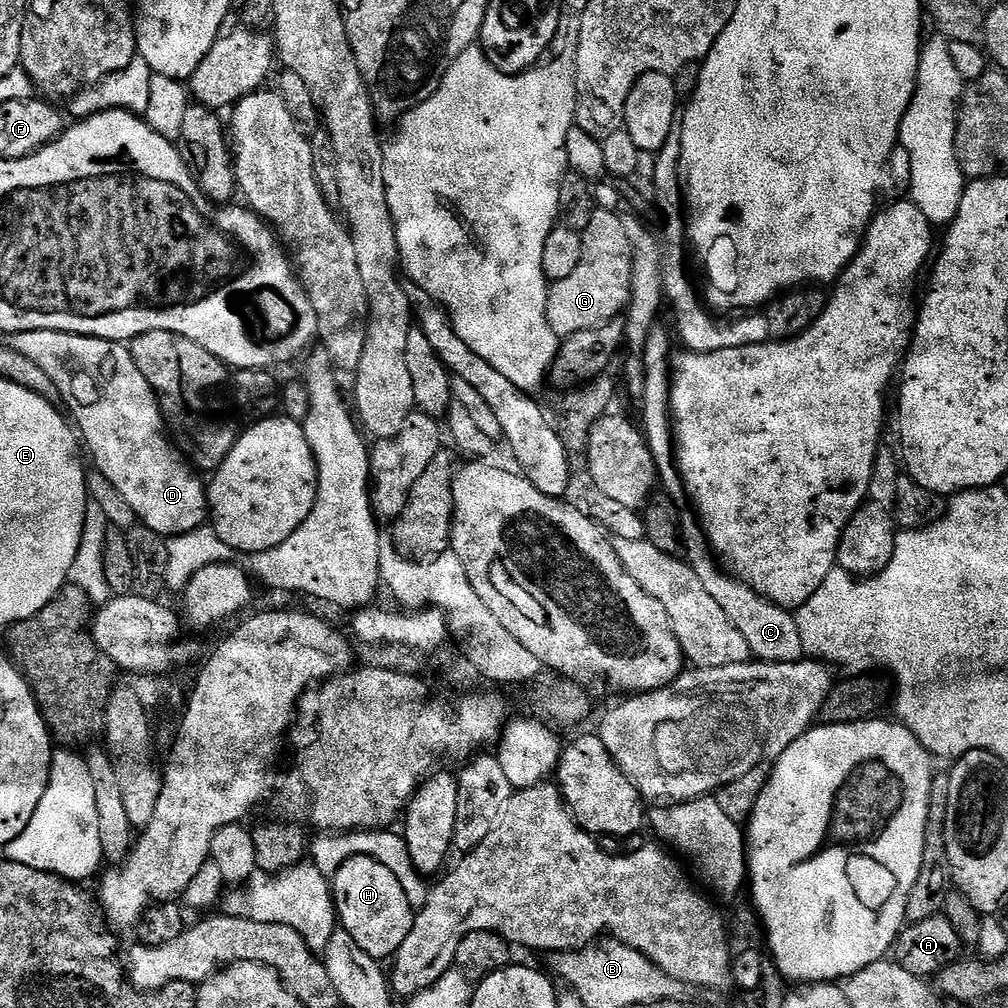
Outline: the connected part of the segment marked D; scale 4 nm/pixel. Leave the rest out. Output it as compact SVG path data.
M30 330L11 333L6 344L23 357L30 358L30 362L38 365L38 370L44 371L50 377L50 382L58 386L61 401L67 404L68 400L67 411L70 416L72 411L71 419L86 448L88 443L88 448L92 451L92 460L96 463L93 465L118 488L143 527L154 530L159 536L171 538L201 527L209 519L205 481L202 482L195 476L197 473L193 465L181 455L177 445L170 439L164 413L160 411L160 404L156 401L156 392L150 382L146 382L131 351L123 343L99 340L93 336L75 336L69 332Z

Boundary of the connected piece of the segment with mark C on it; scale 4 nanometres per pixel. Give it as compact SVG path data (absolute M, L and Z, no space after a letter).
M681 511L680 538L684 542L683 555L687 563L691 564L694 574L698 574L702 586L710 593L710 598L714 598L714 602L722 606L726 618L730 618L730 622L738 626L742 638L746 638L746 646L750 646L753 657L757 661L781 664L805 659L802 634L798 634L795 615L789 609L770 603L767 598L758 595L749 584L741 584L739 580L729 575L718 563L712 551L712 545L709 544L703 528L700 527L697 517L691 511Z

